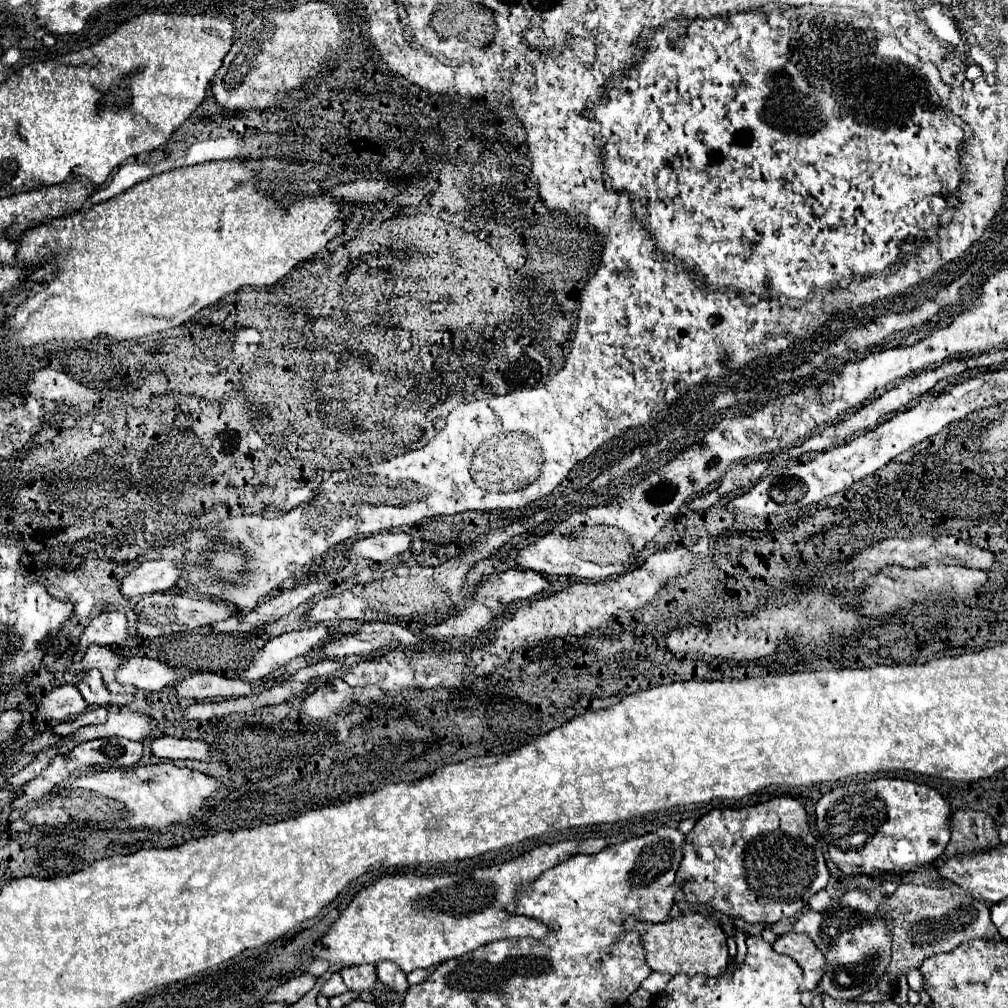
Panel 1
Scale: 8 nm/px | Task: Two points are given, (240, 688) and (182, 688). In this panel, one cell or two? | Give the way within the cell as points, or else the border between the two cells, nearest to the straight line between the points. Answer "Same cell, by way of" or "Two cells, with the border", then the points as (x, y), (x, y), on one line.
Same cell, by way of (183, 689)

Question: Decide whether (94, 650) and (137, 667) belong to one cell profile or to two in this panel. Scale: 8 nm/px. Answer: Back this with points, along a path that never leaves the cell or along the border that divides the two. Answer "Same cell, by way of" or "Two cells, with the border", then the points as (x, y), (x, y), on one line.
Two cells, with the border (126, 655), (125, 663), (123, 663), (122, 667), (118, 670), (117, 679), (121, 683), (133, 685), (135, 690)

